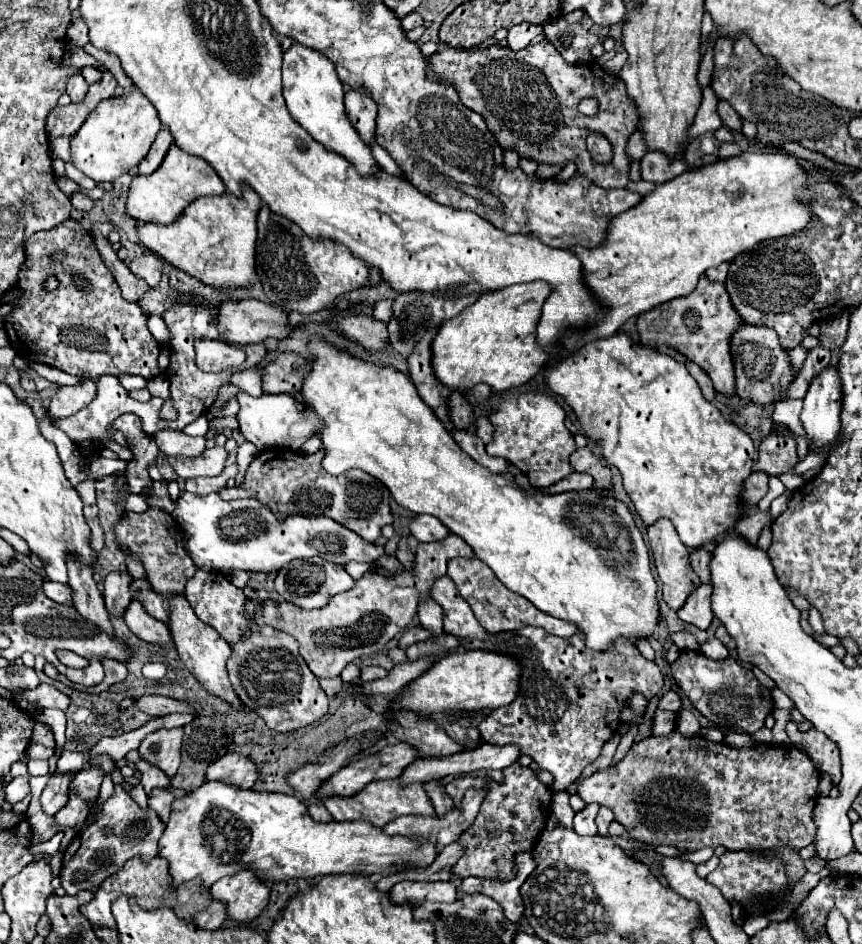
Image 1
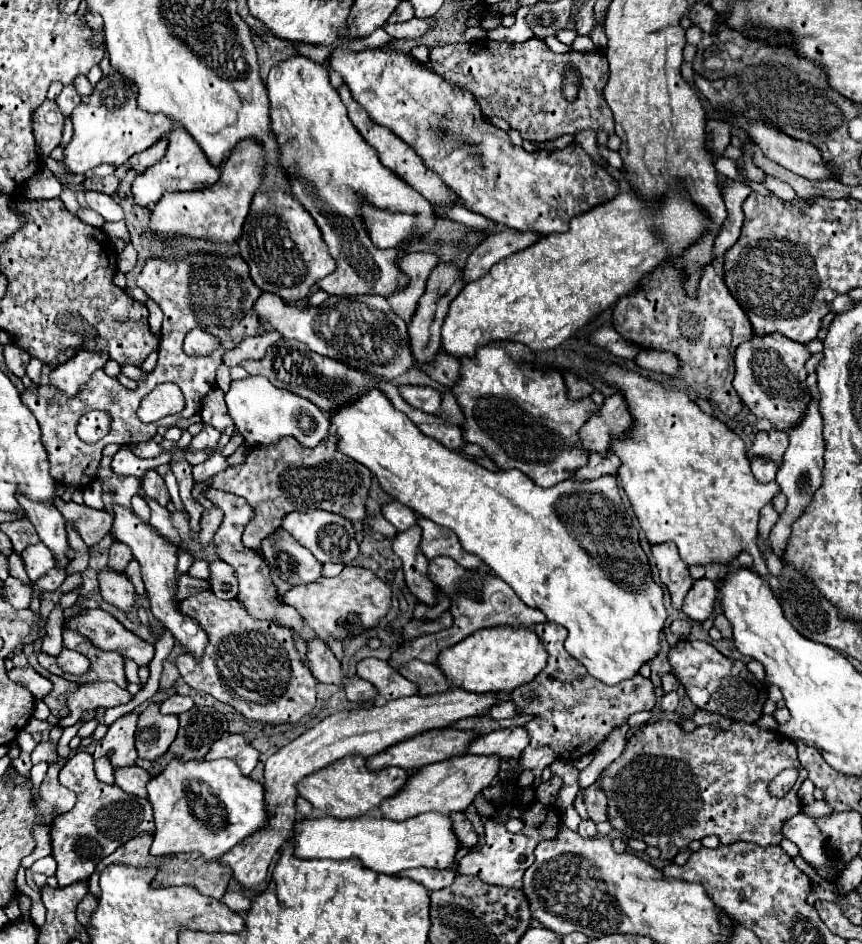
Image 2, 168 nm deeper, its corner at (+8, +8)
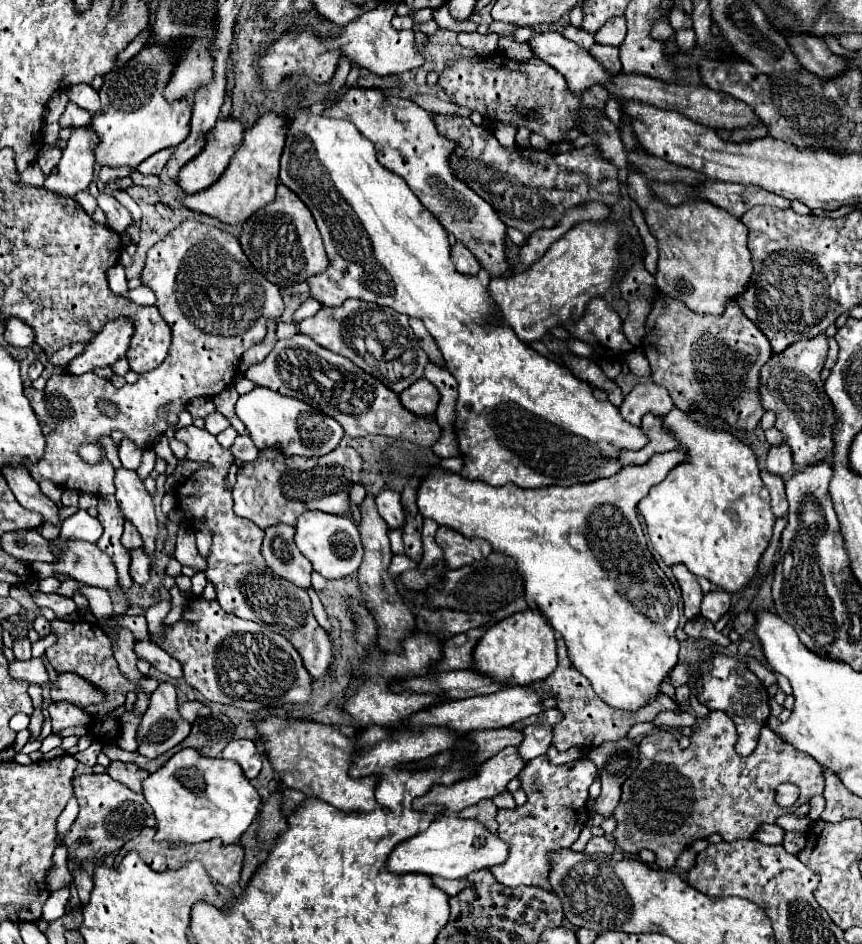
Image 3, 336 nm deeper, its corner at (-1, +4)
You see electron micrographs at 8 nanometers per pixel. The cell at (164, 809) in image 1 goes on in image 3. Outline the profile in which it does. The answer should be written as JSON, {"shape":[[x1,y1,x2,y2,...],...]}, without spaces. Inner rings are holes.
{"shape":[[111,762,111,766,107,768,107,774,125,784,127,788,131,788,133,792,141,792,141,782,149,776,147,770,141,770,139,766,135,764,125,764,125,762]]}

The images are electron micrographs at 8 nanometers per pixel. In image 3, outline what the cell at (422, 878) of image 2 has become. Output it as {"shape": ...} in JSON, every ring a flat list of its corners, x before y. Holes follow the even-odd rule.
{"shape":[[433,878,433,882,437,884,437,888,447,892,449,896,459,894,465,888,465,884,467,884,467,880,443,880,443,878]]}

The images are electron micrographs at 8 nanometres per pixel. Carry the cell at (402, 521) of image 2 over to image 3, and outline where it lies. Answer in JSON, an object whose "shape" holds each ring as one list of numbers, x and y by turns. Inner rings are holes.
{"shape":[[383,490,375,496,375,506,381,518,387,522,389,528,401,528,405,524,403,506,399,502,399,494,393,490]]}

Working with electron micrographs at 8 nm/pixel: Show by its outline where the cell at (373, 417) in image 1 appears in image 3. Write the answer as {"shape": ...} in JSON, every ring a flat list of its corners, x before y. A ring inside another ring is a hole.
{"shape":[[681,448,653,454,643,466,623,466,619,474,591,484,575,484,569,488,549,486,537,490,519,488,515,484,495,488,479,480,469,482,459,474,433,468,419,486,417,506,425,518,451,526,467,538,483,538,495,552,515,558,525,582,525,596,537,604,549,624,561,634,571,664,587,676,595,694,605,704,635,712,657,698,661,682,679,660,679,640,675,638,679,624,677,592,647,548,637,504,647,496,651,486,659,484,671,468,683,462,687,462,687,450]]}

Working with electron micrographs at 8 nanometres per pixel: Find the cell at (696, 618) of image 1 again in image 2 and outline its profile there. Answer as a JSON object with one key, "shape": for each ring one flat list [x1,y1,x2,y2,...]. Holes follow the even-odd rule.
{"shape":[[700,578,692,584,690,592,686,594,684,604,682,604,682,612,690,620,704,622,708,618,708,614,712,612,714,602,716,602,716,584,712,580]]}

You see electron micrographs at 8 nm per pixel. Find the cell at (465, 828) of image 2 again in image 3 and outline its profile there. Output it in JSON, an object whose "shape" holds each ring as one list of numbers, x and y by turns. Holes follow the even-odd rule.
{"shape":[[481,800,474,806,468,807,458,813,458,817,462,819,475,819,487,826,491,832,498,831,498,823,496,815,498,808,491,802,491,800]]}

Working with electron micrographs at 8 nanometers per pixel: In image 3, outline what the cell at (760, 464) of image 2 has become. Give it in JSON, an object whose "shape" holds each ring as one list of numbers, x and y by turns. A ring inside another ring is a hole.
{"shape":[[783,442,779,446,773,446,767,454,765,460,769,472,779,474,779,476,787,476,793,470,793,458,791,458,791,448]]}

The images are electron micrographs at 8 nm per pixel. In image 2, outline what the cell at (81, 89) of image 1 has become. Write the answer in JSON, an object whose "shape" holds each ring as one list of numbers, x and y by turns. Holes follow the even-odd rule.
{"shape":[[66,84,66,86,62,88,62,92,58,94,58,98,56,98,56,104,60,106,62,114,70,116,72,110,80,104,80,94,76,92,76,88,74,88,72,84]]}

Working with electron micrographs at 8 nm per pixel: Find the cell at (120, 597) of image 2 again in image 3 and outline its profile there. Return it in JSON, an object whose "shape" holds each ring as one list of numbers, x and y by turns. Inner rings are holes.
{"shape":[[55,538,53,544,61,550,61,560,57,564,33,564,31,568,39,578,47,578,55,572,61,572,83,584,105,590,119,586,111,558,95,544,81,540,63,542,61,538]]}

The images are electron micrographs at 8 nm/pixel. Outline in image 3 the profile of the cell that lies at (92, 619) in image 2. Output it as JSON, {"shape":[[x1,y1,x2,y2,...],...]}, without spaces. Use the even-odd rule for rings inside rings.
{"shape":[[141,640,135,644,135,654,139,658,145,658,149,664,153,664,157,670,165,672,167,676,171,678,183,678,183,670,181,670,181,664,171,658,165,650,161,650,157,644,153,644,151,640]]}

